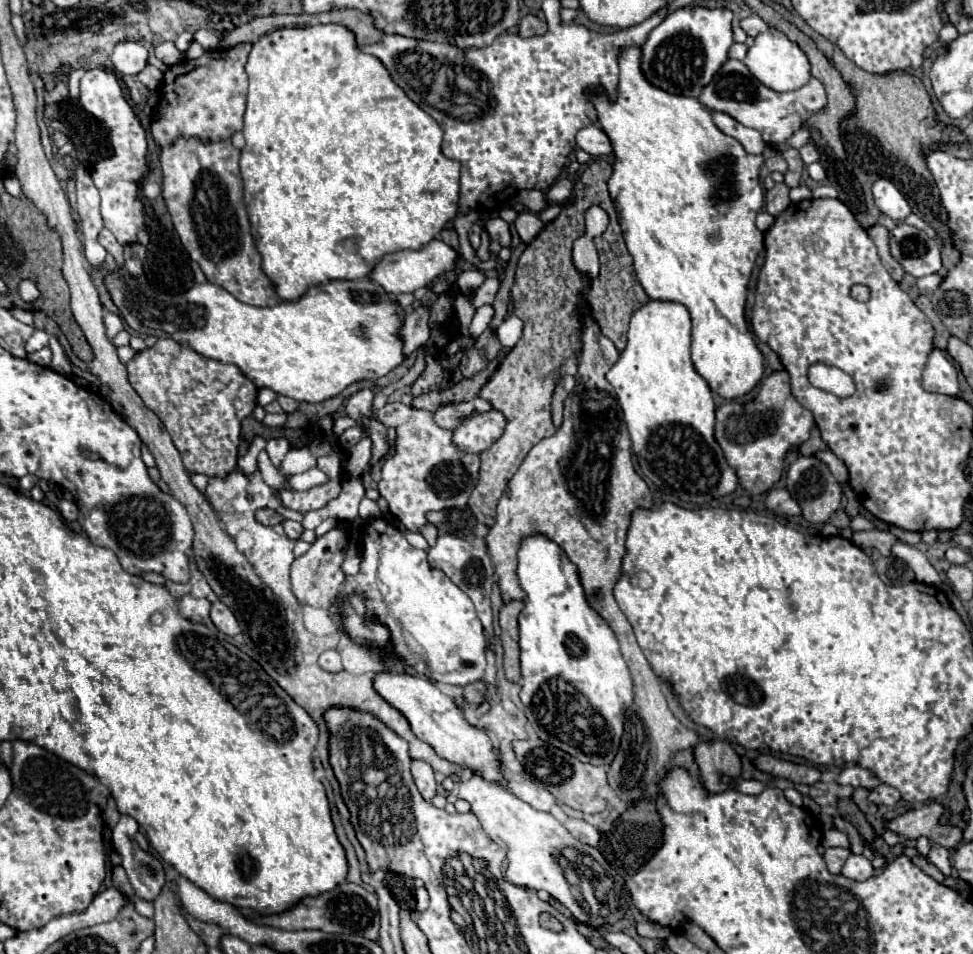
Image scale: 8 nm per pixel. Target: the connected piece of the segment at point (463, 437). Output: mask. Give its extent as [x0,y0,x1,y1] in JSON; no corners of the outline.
[452,409,506,455]

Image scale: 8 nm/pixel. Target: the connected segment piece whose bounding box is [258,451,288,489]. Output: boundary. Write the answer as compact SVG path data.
M260 451L260 455L258 455L258 469L260 469L260 473L262 473L264 483L270 485L272 489L282 489L282 487L288 489L288 483L286 483L286 479L284 479L284 475L270 463L266 451Z

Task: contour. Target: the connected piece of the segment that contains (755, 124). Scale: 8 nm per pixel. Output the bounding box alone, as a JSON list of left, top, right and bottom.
[698,59,826,145]

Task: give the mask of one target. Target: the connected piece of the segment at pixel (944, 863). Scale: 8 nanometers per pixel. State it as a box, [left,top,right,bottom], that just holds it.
[930,845,952,877]

